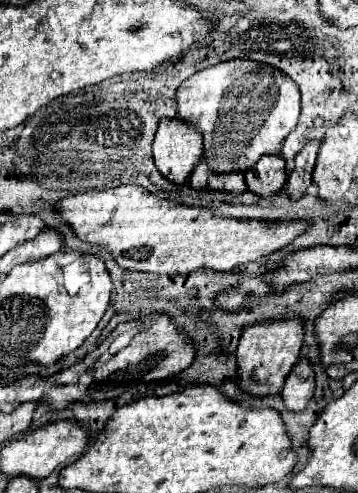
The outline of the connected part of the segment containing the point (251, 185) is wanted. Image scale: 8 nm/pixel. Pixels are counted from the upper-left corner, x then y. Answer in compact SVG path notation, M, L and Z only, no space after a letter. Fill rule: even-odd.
M263 155L263 159L245 173L247 189L259 197L271 197L279 193L287 181L285 161L277 155Z

